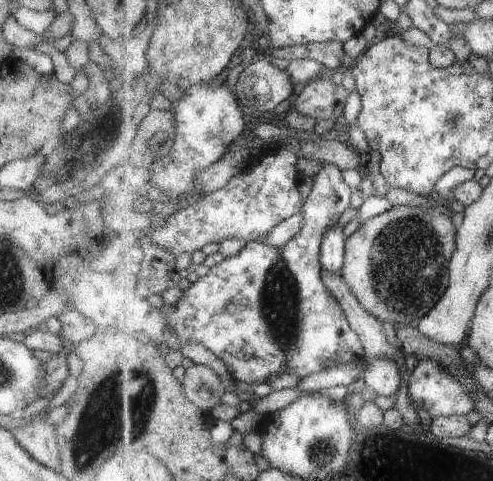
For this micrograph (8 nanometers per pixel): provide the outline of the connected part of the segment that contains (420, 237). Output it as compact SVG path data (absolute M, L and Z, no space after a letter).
M430 198L432 200L432 204L428 205L427 207L410 207L407 205L394 205L390 210L385 211L384 213L381 213L380 215L376 215L374 217L371 217L370 219L365 220L365 222L359 227L359 230L357 230L357 232L354 232L349 238L347 238L346 240L346 253L345 253L345 260L344 260L344 265L342 268L342 277L347 281L347 284L350 286L350 289L353 291L353 294L355 294L355 296L359 299L359 302L372 314L375 315L379 320L383 321L383 322L395 322L395 326L399 326L399 324L397 324L397 320L399 320L399 318L401 318L401 322L403 322L403 324L411 324L411 322L413 322L412 325L415 325L416 322L418 322L420 319L422 319L423 317L427 316L427 313L434 308L435 305L438 304L438 302L441 300L441 297L446 293L447 287L450 285L450 268L449 268L449 261L451 260L451 257L454 255L454 252L456 251L456 233L458 232L457 229L455 229L455 226L453 226L453 218L452 214L453 212L451 211L451 209L445 204L445 202L443 202L443 200L441 198Z

